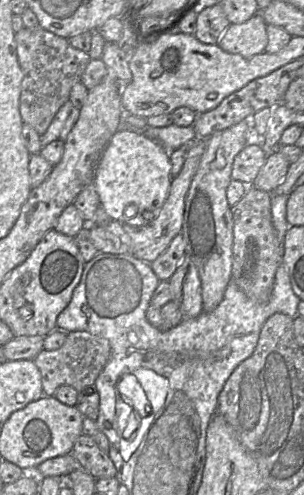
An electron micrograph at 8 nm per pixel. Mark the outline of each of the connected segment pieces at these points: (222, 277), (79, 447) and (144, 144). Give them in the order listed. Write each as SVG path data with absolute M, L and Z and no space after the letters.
M245 119L206 138L205 152L185 198L181 234L185 241L185 254L199 272L203 312L217 308L232 278L234 220L227 199L227 188L233 179L234 158L254 137L251 119Z
M81 434L71 454L79 467L96 479L117 477L117 470L109 455L103 452L92 436Z
M118 130L105 147L93 184L100 206L113 221L128 226L152 222L164 205L172 183L170 151L144 134Z

